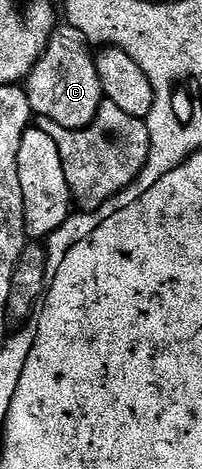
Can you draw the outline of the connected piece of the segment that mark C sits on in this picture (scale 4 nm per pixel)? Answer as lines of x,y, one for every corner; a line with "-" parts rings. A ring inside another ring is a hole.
61,23
54,29
45,54
23,85
38,118
51,119
64,129
85,129
93,122
103,94
95,53
89,49
92,49
91,42
75,26

